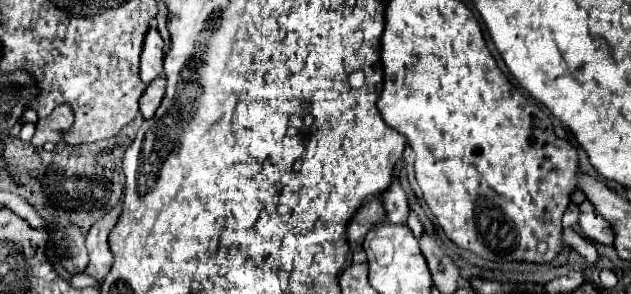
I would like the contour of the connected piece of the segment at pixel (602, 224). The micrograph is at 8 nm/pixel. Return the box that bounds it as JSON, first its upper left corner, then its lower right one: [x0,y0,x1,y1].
[579,212,613,246]

